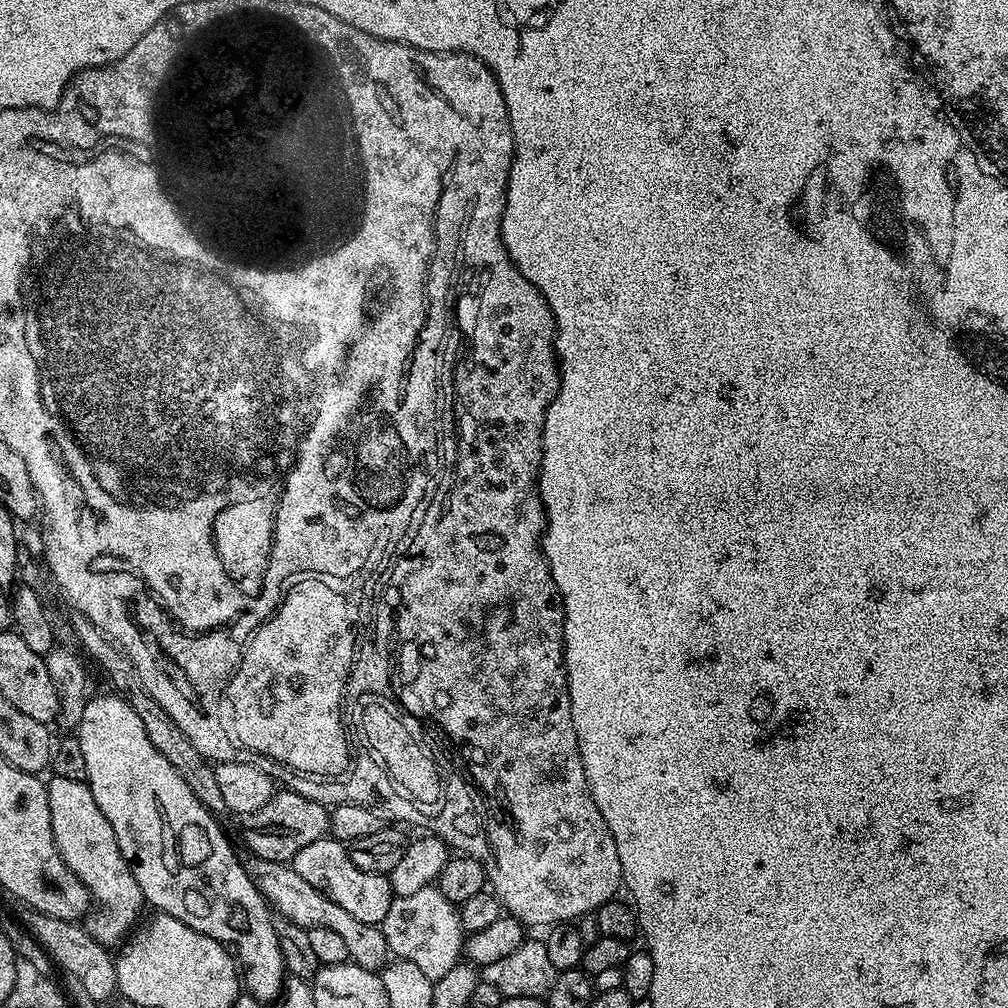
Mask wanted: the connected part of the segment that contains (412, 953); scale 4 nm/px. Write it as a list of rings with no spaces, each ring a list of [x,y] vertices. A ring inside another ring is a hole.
[[[439,887],[423,888],[418,890],[418,894],[395,897],[390,910],[386,910],[386,918],[378,927],[386,938],[389,953],[414,962],[428,980],[434,982],[442,978],[442,974],[447,974],[454,965],[461,963],[466,933],[460,925],[457,905],[451,904]]]

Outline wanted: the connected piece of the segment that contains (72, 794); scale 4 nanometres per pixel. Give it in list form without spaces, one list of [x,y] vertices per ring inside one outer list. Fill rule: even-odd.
[[[52,776],[46,787],[50,802],[50,826],[60,856],[66,866],[70,866],[72,873],[86,885],[89,897],[108,908],[105,916],[91,917],[91,934],[99,944],[112,946],[124,931],[127,933],[137,923],[136,915],[140,907],[146,904],[142,890],[126,858],[122,858],[118,838],[114,838],[114,826],[110,826],[110,822],[106,822],[106,814],[98,810],[98,802],[94,802],[94,794],[88,789],[87,783],[74,778]]]

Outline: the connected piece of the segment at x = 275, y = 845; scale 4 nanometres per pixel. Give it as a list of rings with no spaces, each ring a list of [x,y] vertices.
[[[277,791],[261,809],[249,815],[246,822],[244,840],[248,843],[247,851],[254,856],[281,862],[292,861],[302,846],[325,839],[330,832],[329,809],[303,791]]]

